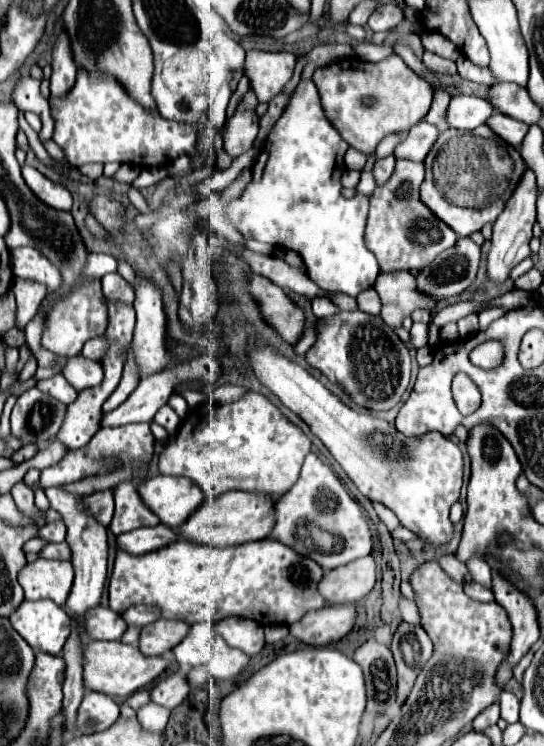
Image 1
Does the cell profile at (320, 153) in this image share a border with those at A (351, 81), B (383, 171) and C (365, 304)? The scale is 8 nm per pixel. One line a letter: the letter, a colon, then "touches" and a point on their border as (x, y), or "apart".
A: touches (326, 116)
B: apart
C: touches (363, 290)

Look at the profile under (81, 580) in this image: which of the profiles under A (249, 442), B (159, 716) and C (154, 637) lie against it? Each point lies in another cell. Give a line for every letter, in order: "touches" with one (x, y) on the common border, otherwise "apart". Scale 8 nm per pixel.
A: apart
B: apart
C: apart

